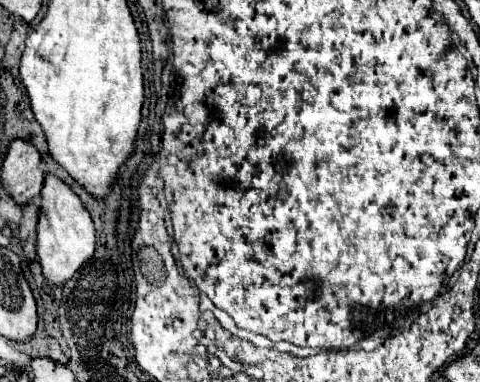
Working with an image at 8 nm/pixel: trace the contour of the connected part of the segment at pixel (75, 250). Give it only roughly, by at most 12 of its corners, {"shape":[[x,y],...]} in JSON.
{"shape":[[54,174],[38,200],[36,250],[62,286],[94,254],[94,224]]}

